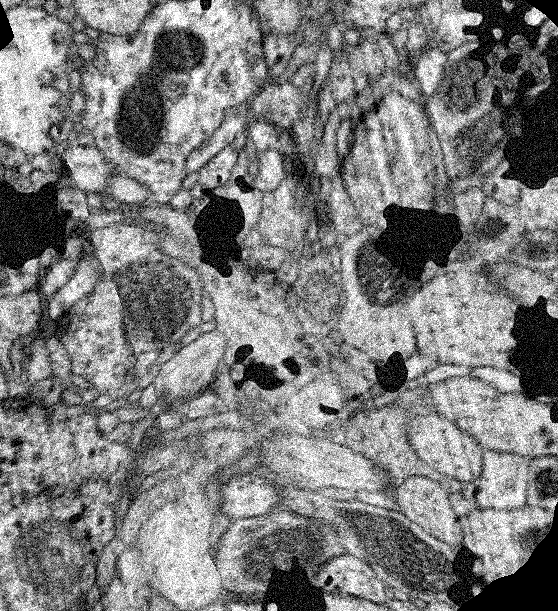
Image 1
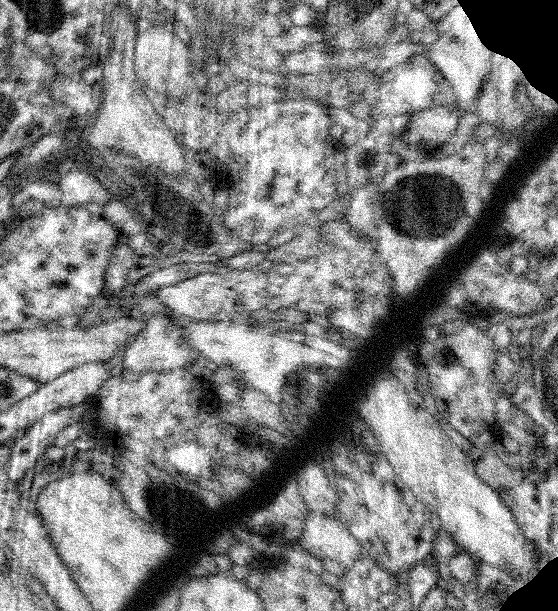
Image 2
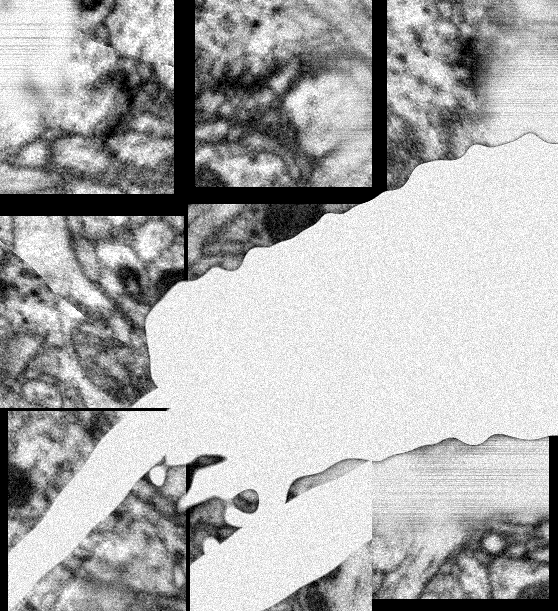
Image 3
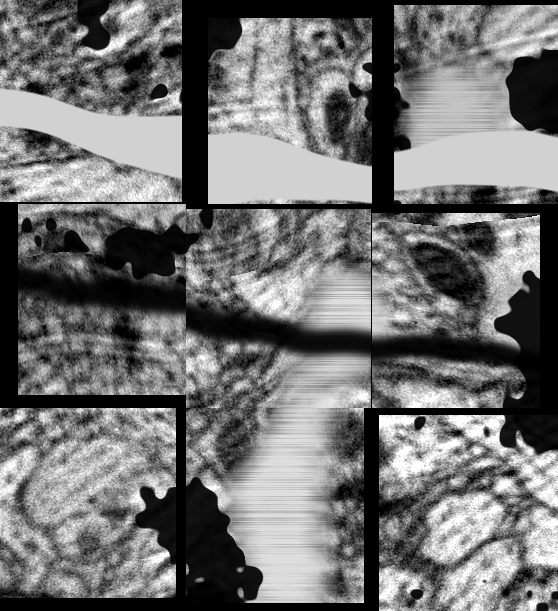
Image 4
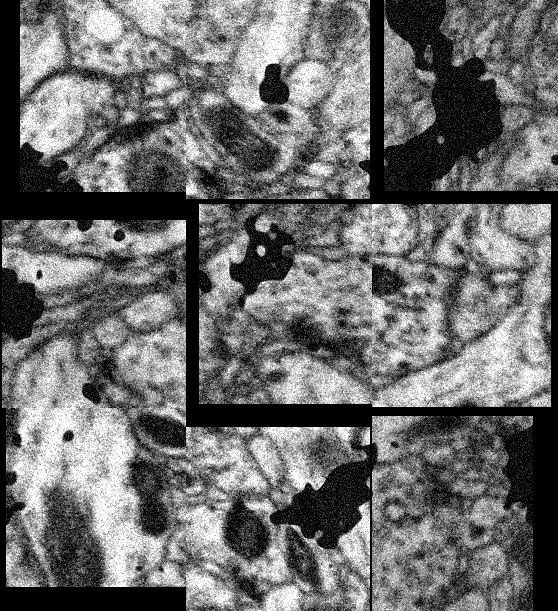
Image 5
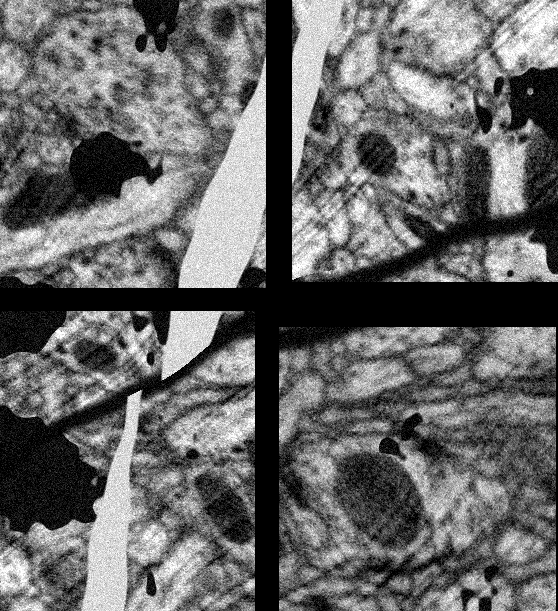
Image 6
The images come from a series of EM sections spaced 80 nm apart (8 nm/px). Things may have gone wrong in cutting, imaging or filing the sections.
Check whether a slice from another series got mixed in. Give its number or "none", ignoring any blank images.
1

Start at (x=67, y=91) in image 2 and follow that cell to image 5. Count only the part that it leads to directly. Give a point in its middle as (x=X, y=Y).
(x=159, y=0)

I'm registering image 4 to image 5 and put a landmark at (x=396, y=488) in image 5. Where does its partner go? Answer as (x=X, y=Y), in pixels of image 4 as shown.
(x=176, y=81)

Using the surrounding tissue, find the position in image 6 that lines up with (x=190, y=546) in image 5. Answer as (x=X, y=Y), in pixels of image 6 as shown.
(x=436, y=157)

